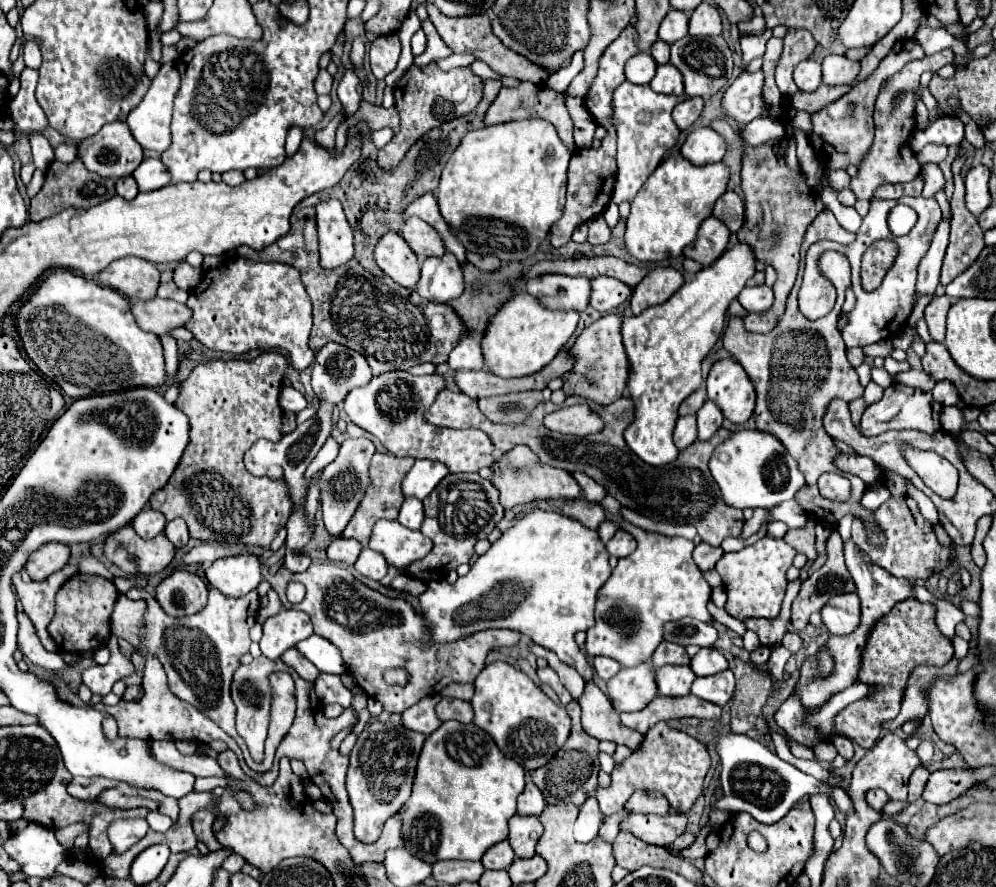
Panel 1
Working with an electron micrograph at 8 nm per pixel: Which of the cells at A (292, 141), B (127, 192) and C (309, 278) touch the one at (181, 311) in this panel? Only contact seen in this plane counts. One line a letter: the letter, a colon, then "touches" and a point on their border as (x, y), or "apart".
A: apart
B: apart
C: apart

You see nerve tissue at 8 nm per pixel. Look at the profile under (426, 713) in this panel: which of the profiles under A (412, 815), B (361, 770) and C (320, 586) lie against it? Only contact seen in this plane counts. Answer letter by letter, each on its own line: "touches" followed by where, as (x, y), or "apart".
A: touches (435, 730)
B: touches (413, 730)
C: touches (419, 700)

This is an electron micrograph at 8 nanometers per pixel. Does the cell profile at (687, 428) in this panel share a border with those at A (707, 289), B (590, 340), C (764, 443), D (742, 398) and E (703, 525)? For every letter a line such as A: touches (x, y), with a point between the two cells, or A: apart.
A: touches (672, 435)
B: apart
C: apart
D: apart
E: touches (688, 445)

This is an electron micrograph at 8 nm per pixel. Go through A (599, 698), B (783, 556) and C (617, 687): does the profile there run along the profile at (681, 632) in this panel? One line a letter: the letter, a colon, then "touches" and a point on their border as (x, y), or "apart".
A: apart
B: apart
C: apart

